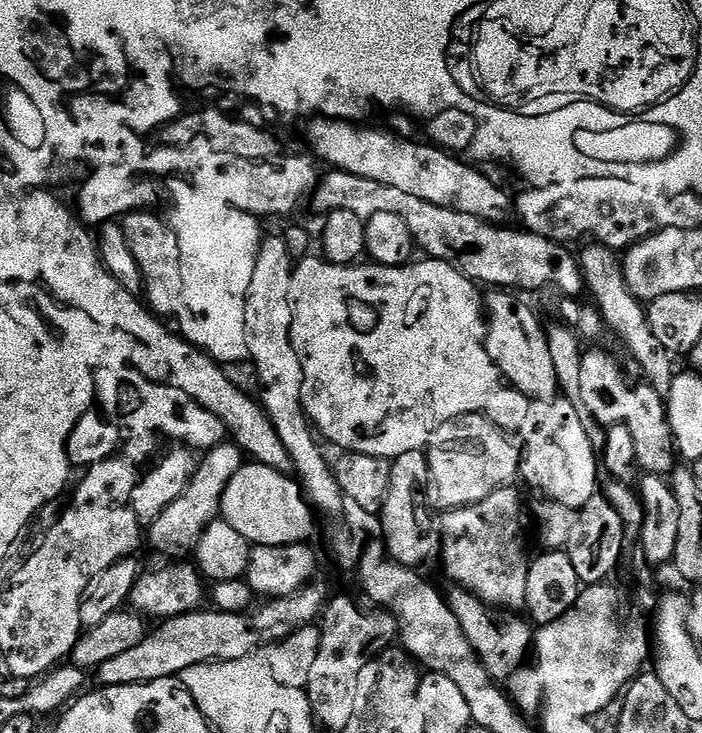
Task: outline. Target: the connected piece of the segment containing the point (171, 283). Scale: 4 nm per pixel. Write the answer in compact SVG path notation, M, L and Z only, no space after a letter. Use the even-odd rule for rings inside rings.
M137 210L123 217L122 227L132 247L134 258L144 275L146 304L155 315L161 318L175 317L184 306L182 270L186 265L186 253L167 219L158 217L152 210Z

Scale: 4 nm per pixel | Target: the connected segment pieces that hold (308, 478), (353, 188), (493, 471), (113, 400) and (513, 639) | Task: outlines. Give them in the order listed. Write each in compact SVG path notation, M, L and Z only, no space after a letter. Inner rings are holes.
M277 234L263 241L260 245L260 253L257 256L257 266L264 274L257 274L251 279L249 292L245 296L246 314L246 338L249 342L247 359L256 367L256 376L260 379L260 388L264 393L259 393L258 399L264 405L264 413L270 418L272 432L275 439L282 446L286 446L286 454L290 454L295 479L298 481L309 505L317 513L324 516L336 516L346 505L346 497L338 486L338 478L333 465L328 464L324 452L320 449L321 441L314 431L311 420L304 413L302 406L302 362L298 362L298 354L294 354L294 346L290 338L290 326L292 325L292 273L294 271L294 259L287 250L287 244L283 235Z
M327 172L319 179L315 201L310 205L321 216L338 210L350 210L365 220L374 214L396 214L410 226L413 241L425 251L427 257L447 262L473 282L493 284L491 287L496 290L525 288L528 292L536 292L547 284L553 284L566 292L567 297L581 295L584 274L580 270L579 259L571 252L572 248L563 243L556 243L529 230L515 232L512 226L489 224L476 215L434 205L398 188L352 173Z
M483 414L459 416L438 426L432 439L428 441L426 449L430 484L434 489L435 503L437 500L442 506L441 509L444 510L465 508L474 502L482 502L482 498L490 498L490 494L494 494L494 490L509 487L513 483L512 479L517 479L522 452L517 445L515 448L508 440L511 440L509 433L504 432Z
M105 363L96 369L96 404L99 411L121 430L128 431L129 428L132 434L161 432L193 450L216 448L229 439L230 431L222 418L218 418L218 414L210 414L206 406L194 402L186 390L168 382L155 384L148 381L136 366L127 368L124 364L112 363Z
M456 590L453 596L447 597L447 601L452 607L452 613L458 618L470 646L474 646L478 658L486 666L492 679L504 682L517 675L525 663L523 660L527 656L529 659L530 649L534 644L533 625L527 619L519 620L516 617L519 615L516 614L497 614L483 600L463 590Z

